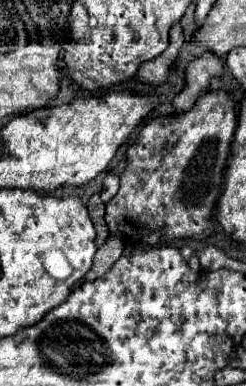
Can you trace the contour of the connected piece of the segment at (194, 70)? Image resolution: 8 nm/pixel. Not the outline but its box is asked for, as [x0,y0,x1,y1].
[175,51,223,113]

